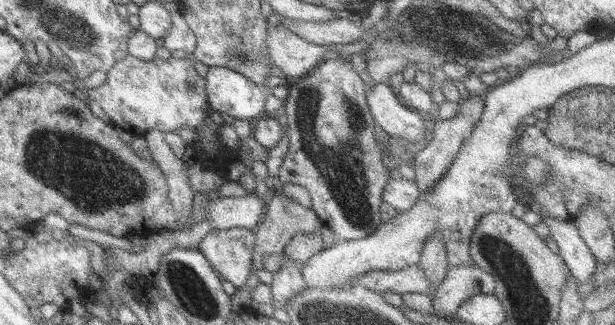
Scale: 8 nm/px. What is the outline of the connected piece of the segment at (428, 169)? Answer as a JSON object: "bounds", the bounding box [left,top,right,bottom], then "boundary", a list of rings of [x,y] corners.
{"bounds":[412,94,484,194],"boundary":[[[469,94],[467,101],[459,102],[459,113],[450,119],[435,119],[435,128],[431,141],[426,147],[414,154],[412,168],[415,170],[415,182],[417,183],[420,194],[431,190],[436,182],[439,182],[443,175],[449,170],[451,163],[457,156],[463,141],[471,134],[474,124],[478,122],[484,108],[483,94]]]}

